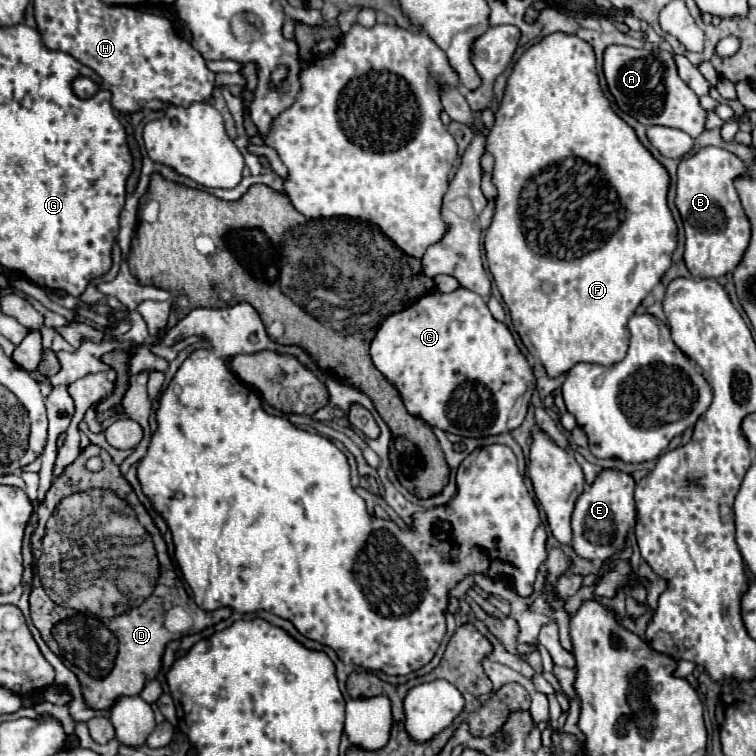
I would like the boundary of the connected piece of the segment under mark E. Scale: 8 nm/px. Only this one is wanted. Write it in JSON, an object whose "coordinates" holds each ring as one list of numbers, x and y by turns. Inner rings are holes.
{"coordinates":[[606,469,596,481,586,489,578,501,572,515,572,531,574,541,572,547,576,555,588,561,606,561,620,547,624,547,624,537,634,529,636,509,634,509,634,479,628,473],[618,537,618,539,616,539]]}

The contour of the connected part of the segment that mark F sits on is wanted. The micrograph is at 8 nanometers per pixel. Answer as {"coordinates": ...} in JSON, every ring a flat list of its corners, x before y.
{"coordinates":[[554,33,542,39,540,43,532,45,514,65,504,99,500,109,496,111,496,123,486,137,486,151,494,155,494,169,492,169,492,183,498,189,496,197,496,213,492,217,490,227,486,229,484,247,488,255,490,273,502,293,504,303,510,309,512,325,520,335,522,343,532,355,538,355,540,363,544,365,548,377,558,377,576,363,598,363,598,365,614,365,626,357,628,351,628,319,634,315,636,307,642,299,652,291,654,285,660,283,662,275,670,269,670,255,676,249,676,223,666,203,668,193,668,171,644,149,638,141,632,127,628,127,612,109,610,103,604,99,598,75,596,75,596,59,592,47,566,33]]}

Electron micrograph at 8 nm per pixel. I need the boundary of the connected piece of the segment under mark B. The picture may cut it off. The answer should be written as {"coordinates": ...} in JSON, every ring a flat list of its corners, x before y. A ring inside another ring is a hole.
{"coordinates":[[702,147,698,153,684,157,678,165,674,205,684,223,684,263,692,277,716,279,732,273,748,247,750,223,734,189,734,179,744,173,744,169,746,163,742,159,720,147]]}

